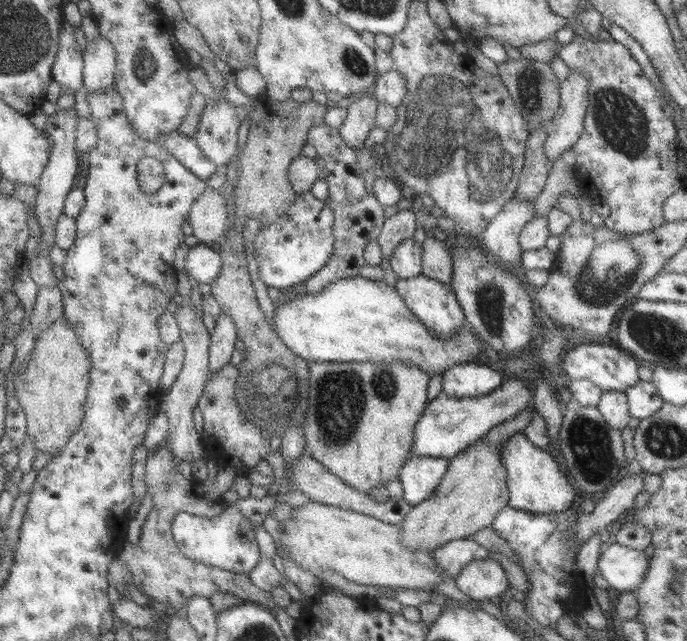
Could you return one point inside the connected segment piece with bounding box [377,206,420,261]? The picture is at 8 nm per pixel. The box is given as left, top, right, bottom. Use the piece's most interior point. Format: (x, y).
(401, 226)

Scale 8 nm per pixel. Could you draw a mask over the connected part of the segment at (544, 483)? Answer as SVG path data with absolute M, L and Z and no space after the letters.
M525 430L516 432L505 441L505 444L504 462L509 471L511 507L527 512L547 514L547 512L563 512L573 505L573 498L577 493L573 492L559 464L551 458L552 454L533 444L525 434Z

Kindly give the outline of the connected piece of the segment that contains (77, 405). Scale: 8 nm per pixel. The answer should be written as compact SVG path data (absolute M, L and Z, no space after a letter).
M65 316L38 338L27 370L15 378L15 394L24 410L27 433L36 448L36 454L41 452L52 457L60 456L73 435L77 434L77 429L85 419L92 386L91 366L92 354L80 342L80 334Z

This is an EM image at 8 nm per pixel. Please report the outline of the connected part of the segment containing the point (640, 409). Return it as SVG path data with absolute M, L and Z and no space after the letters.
M638 380L624 394L627 398L629 414L639 421L651 416L663 403L663 399L659 397L651 382Z

